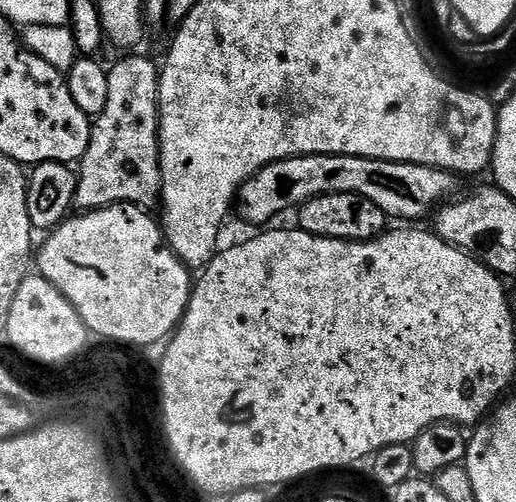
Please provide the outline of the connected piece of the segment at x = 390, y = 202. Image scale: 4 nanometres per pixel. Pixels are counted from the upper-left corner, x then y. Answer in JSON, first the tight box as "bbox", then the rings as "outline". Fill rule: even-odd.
{"bbox":[237,155,460,223],"outline":[[[302,155],[271,163],[245,181],[237,196],[237,211],[243,214],[247,223],[267,223],[282,211],[290,207],[298,209],[310,199],[349,193],[373,201],[377,209],[386,213],[388,220],[423,219],[448,202],[456,194],[454,191],[459,183],[460,176],[454,171],[420,163],[390,163],[356,155]]]}

